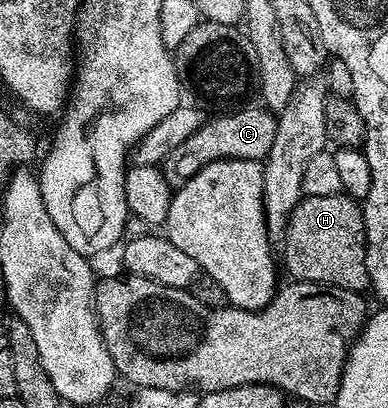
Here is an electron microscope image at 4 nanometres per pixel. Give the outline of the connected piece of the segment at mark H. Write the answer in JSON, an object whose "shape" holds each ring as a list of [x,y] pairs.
{"shape":[[[340,192],[333,196],[304,196],[299,199],[297,208],[293,208],[293,212],[287,221],[287,230],[283,234],[281,243],[283,249],[283,258],[281,254],[281,262],[287,265],[287,270],[292,279],[301,282],[319,282],[322,286],[336,286],[337,288],[345,288],[346,290],[354,290],[363,292],[368,289],[371,277],[367,271],[367,237],[365,236],[365,224],[363,223],[363,208],[356,199],[348,198],[346,194]]]}

